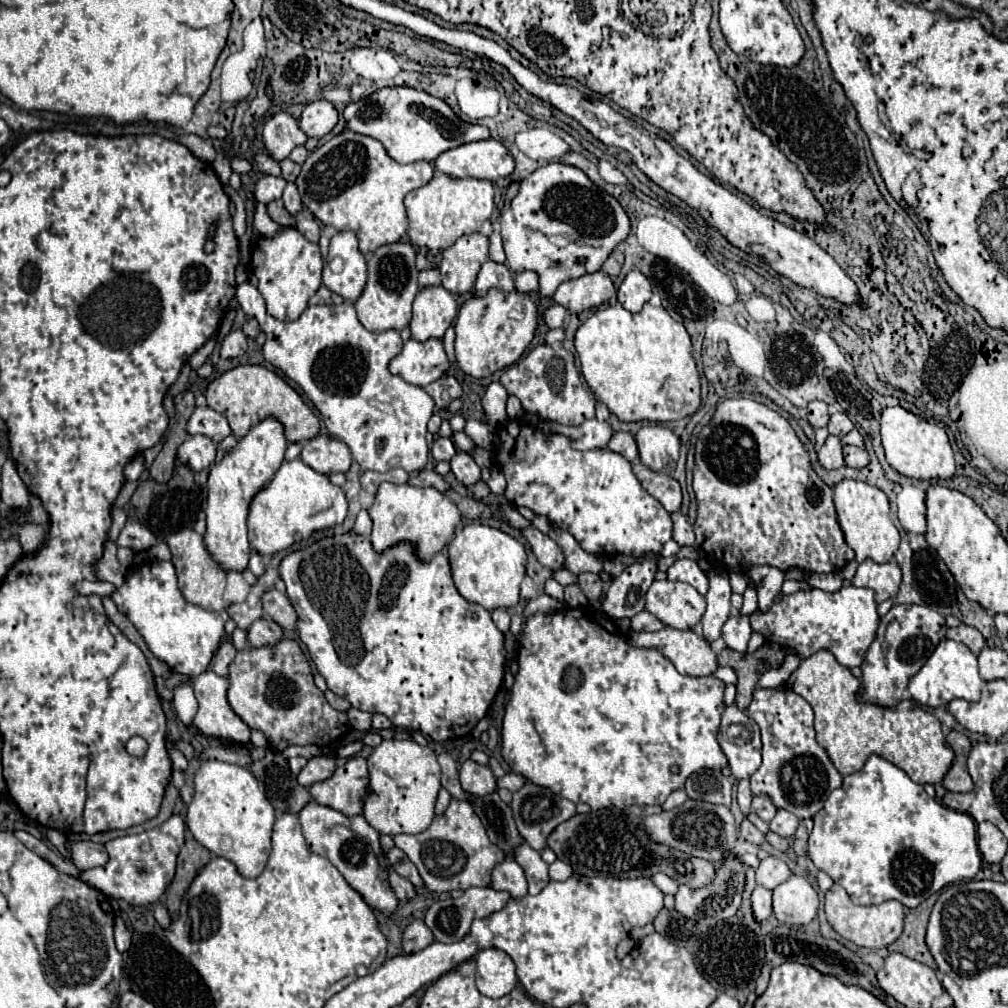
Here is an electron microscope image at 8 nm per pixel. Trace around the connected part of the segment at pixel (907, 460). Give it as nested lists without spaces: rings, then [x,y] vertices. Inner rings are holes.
[[[901,405],[887,407],[881,413],[881,437],[889,465],[905,475],[919,481],[929,479],[951,479],[955,475],[955,459],[953,449],[949,445],[949,437],[943,427],[931,425],[925,419],[909,413]]]

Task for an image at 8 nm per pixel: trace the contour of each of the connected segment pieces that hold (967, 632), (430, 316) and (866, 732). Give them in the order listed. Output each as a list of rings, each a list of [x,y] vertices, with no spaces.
[[[959,625],[959,627],[955,627],[955,629],[949,629],[949,631],[947,631],[947,637],[953,639],[953,641],[965,643],[975,655],[979,655],[979,651],[985,647],[983,635],[981,635],[975,627],[969,627],[969,625]]]
[[[445,287],[421,289],[413,303],[411,335],[413,339],[427,341],[431,337],[441,339],[457,315],[457,301]]]
[[[817,651],[803,659],[799,669],[789,677],[789,687],[801,695],[815,711],[817,743],[827,751],[829,759],[841,775],[851,775],[863,767],[869,755],[879,755],[903,769],[915,783],[937,785],[951,769],[955,757],[941,731],[935,715],[919,707],[915,701],[901,701],[893,709],[883,709],[873,703],[857,703],[855,693],[861,689],[859,679],[837,663],[831,651]]]

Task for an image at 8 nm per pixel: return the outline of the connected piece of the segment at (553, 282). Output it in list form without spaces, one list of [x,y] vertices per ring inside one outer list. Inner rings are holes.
[[[547,163],[547,165],[539,167],[537,171],[533,171],[529,177],[525,177],[519,183],[519,193],[511,201],[511,207],[501,213],[499,225],[501,225],[501,235],[503,235],[503,243],[505,243],[505,253],[507,253],[507,267],[513,273],[521,273],[525,269],[535,271],[539,275],[539,297],[551,297],[555,293],[555,289],[559,287],[559,283],[599,271],[601,263],[607,259],[607,255],[629,235],[629,217],[623,211],[623,207],[619,205],[619,201],[615,197],[611,197],[607,191],[593,185],[581,169],[577,169],[573,165],[565,165],[565,163]],[[545,235],[547,237],[565,237],[567,241],[575,241],[575,243],[557,247]]]

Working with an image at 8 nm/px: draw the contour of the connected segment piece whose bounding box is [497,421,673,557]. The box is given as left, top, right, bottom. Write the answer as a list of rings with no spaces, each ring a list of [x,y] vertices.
[[[507,421],[501,431],[503,445],[497,451],[497,463],[507,477],[505,497],[515,507],[529,507],[535,515],[545,515],[553,525],[569,531],[577,543],[593,555],[621,553],[639,557],[643,553],[661,553],[663,545],[671,539],[671,517],[663,505],[651,497],[637,481],[631,463],[623,455],[615,455],[607,449],[575,451],[565,435],[545,435],[517,421]]]

